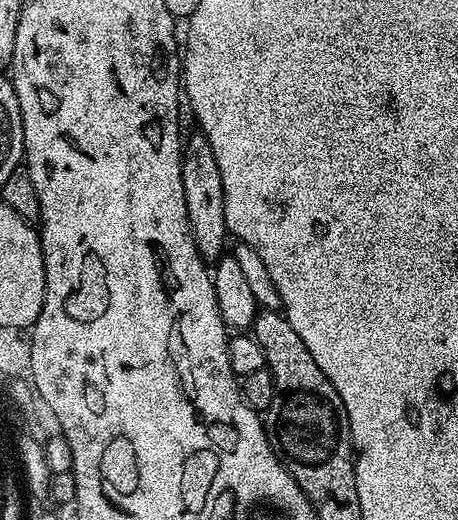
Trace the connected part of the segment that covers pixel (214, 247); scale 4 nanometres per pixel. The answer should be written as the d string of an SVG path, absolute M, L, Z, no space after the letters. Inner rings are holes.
M199 130L193 132L194 134L189 140L187 137L183 141L180 158L182 190L186 194L186 214L190 222L192 237L200 251L200 257L206 262L215 262L225 255L224 239L229 239L230 236L226 226L222 170L218 170L218 161L214 158L214 150L210 150L210 142L203 132Z

